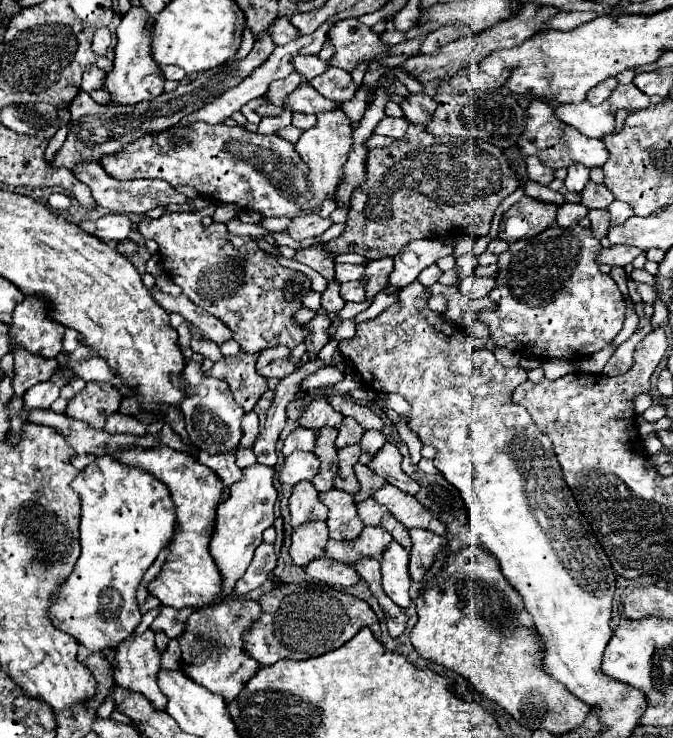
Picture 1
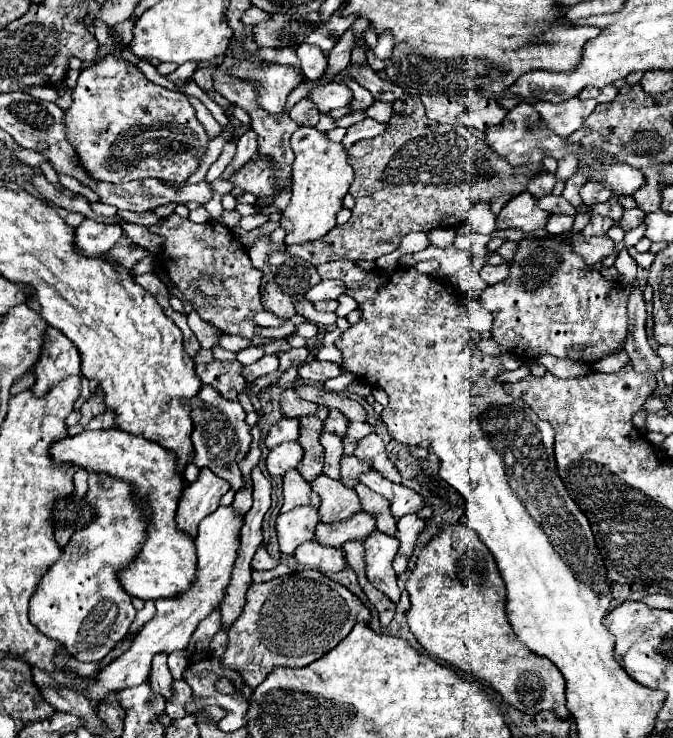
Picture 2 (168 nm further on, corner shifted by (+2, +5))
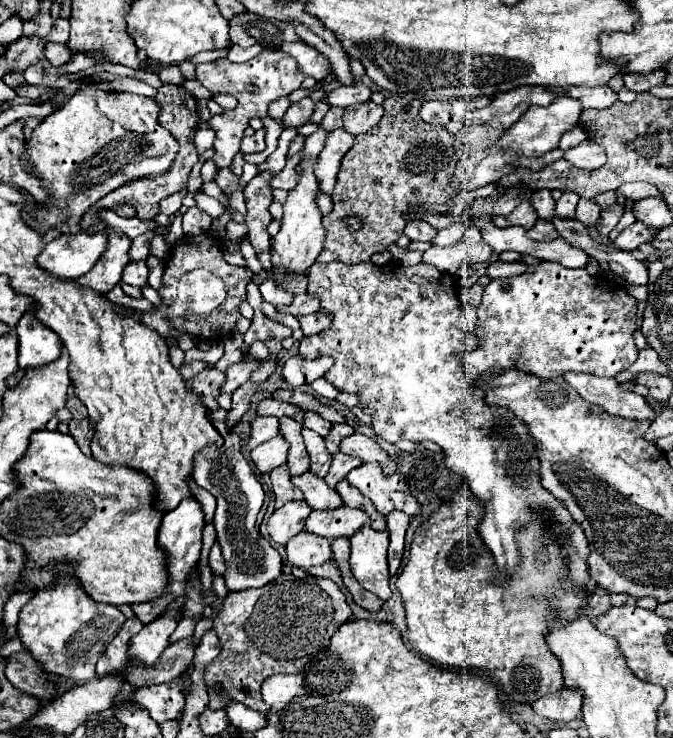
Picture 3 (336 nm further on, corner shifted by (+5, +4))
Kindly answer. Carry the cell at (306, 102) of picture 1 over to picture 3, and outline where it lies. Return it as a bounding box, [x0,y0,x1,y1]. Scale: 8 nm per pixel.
[328,82,372,108]

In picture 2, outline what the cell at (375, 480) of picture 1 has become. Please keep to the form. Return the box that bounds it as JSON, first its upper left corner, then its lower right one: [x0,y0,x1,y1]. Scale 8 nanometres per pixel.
[341,457,371,489]

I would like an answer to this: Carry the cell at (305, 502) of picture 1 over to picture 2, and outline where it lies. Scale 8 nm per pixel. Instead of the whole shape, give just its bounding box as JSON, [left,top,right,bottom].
[281,469,319,511]

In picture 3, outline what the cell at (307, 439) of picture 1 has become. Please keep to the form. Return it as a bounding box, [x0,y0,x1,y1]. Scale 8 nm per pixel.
[246,418,278,450]

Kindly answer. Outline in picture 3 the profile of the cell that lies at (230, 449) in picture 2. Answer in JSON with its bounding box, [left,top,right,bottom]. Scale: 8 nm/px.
[194,422,282,592]

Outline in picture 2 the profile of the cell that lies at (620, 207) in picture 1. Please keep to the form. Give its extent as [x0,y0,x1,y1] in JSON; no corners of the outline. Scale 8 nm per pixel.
[619,209,645,231]

